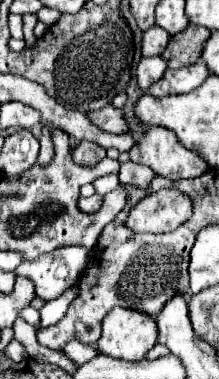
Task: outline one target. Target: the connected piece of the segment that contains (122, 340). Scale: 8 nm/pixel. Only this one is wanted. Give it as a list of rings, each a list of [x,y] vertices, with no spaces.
[[[114,308],[102,324],[98,352],[120,360],[144,360],[146,352],[156,344],[156,322],[148,314]]]

